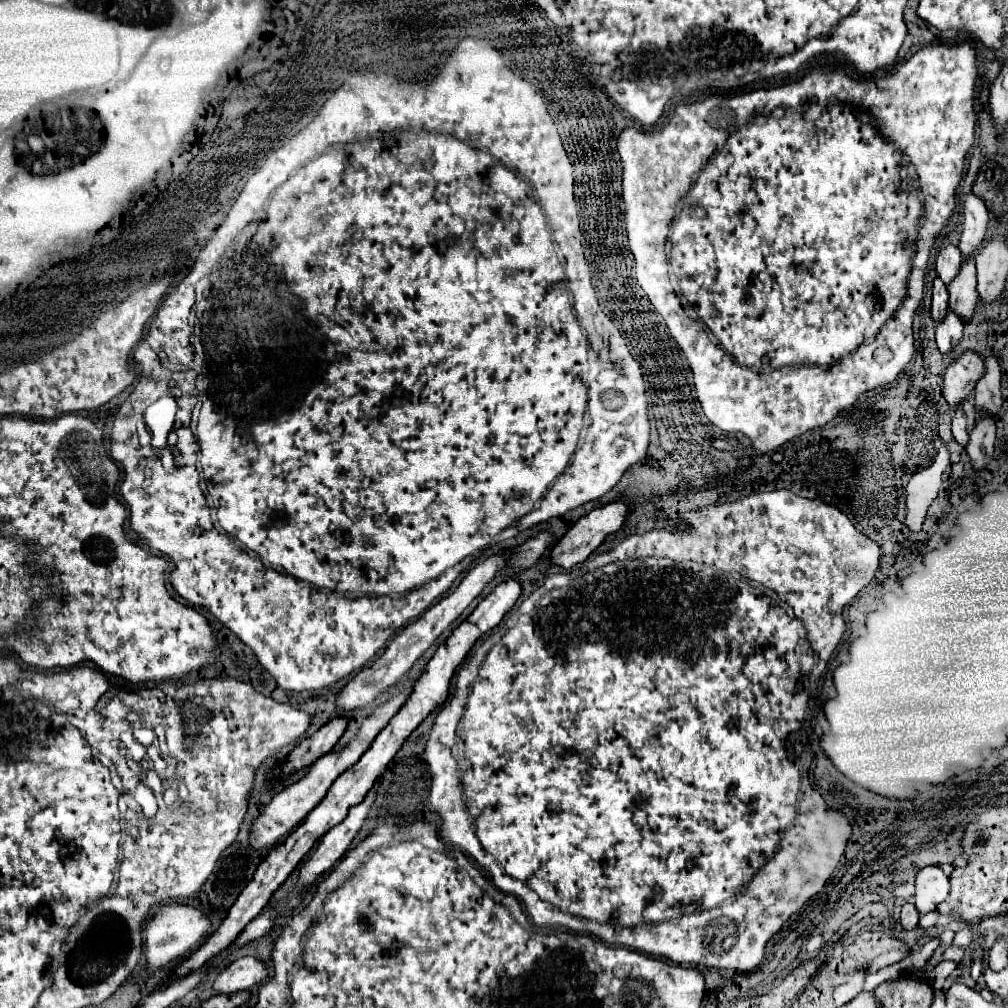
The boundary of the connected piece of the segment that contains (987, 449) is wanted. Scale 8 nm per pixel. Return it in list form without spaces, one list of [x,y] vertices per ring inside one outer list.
[[[978,413],[976,425],[970,433],[970,441],[966,445],[966,453],[970,455],[974,469],[982,469],[994,455],[994,437],[996,437],[994,417],[988,417],[988,413]]]

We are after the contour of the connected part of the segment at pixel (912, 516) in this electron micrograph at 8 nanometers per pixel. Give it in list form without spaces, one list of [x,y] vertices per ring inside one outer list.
[[[940,447],[932,467],[918,471],[906,485],[906,527],[910,531],[920,531],[926,511],[930,503],[936,499],[940,483],[942,483],[942,473],[948,465],[948,449]]]

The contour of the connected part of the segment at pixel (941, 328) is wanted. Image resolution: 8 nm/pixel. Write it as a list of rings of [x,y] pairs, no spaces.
[[[948,309],[944,319],[936,323],[936,343],[938,343],[940,353],[948,353],[960,341],[962,327],[964,327],[962,317],[958,317],[958,313]]]

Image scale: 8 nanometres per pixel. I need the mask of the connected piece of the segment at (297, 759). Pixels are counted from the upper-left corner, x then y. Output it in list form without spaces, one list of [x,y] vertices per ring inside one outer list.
[[[334,717],[322,729],[318,729],[312,737],[302,739],[300,745],[286,757],[282,773],[286,775],[292,771],[300,771],[302,767],[312,765],[324,753],[332,751],[334,745],[338,743],[338,739],[342,737],[342,733],[346,731],[346,727],[348,727],[346,717]]]

